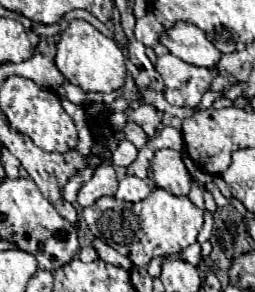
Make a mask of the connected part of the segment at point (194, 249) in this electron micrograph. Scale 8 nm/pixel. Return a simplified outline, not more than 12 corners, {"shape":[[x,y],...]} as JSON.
{"shape":[[200,243],[190,245],[188,249],[178,255],[186,263],[198,267],[200,255]]}

